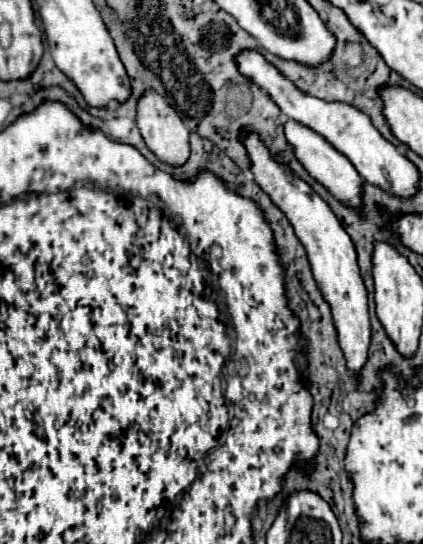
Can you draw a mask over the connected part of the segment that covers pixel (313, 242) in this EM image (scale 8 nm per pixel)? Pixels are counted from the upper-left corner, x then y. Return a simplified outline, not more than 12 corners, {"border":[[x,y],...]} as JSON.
{"border":[[240,132],[256,184],[286,214],[352,370],[368,360],[368,292],[330,206]]}

